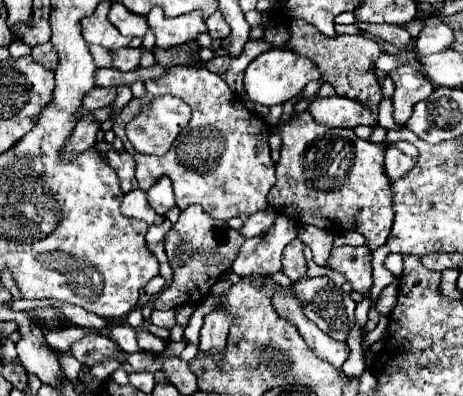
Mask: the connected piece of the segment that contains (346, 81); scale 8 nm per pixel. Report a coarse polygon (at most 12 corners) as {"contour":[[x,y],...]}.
{"contour":[[283,20],[289,48],[313,60],[325,82],[371,112],[383,100],[373,62],[381,44],[327,38]]}

